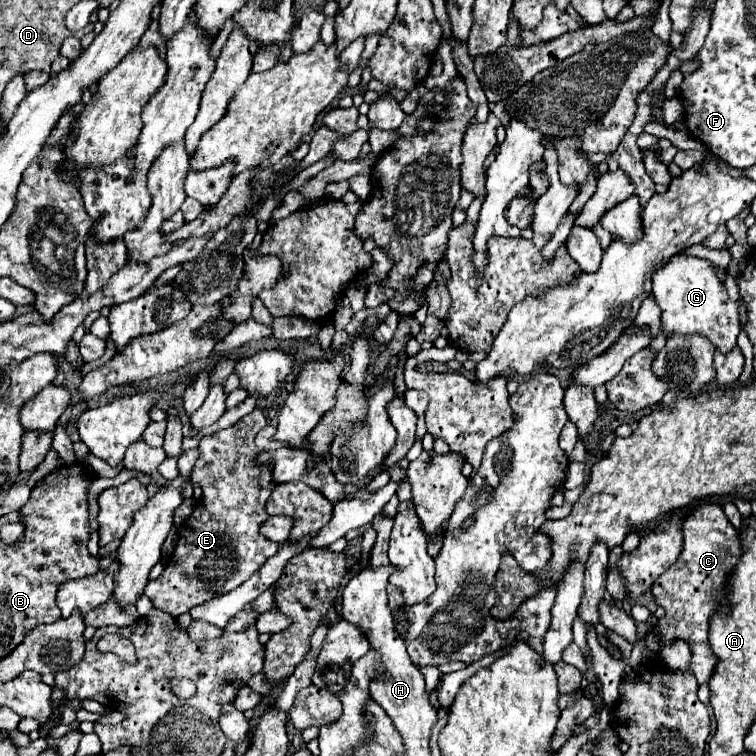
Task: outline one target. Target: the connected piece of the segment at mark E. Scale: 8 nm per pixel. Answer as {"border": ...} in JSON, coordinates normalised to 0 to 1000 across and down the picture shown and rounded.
{"border":[[[336,540],[310,563],[265,582],[265,606],[259,608],[251,635],[262,638],[267,659],[251,685],[238,696],[233,728],[217,757],[190,778],[198,796],[225,815],[246,812],[257,799],[315,778],[368,730],[370,720],[344,706],[344,696],[354,688],[349,675],[352,661],[365,646],[357,614],[339,611],[344,595],[336,587],[336,577],[349,563],[349,545]]]}

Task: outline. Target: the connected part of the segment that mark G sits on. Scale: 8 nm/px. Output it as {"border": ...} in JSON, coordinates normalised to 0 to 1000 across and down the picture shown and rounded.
{"border":[[[897,336],[889,339],[878,354],[865,360],[865,384],[862,392],[876,407],[876,429],[881,442],[929,442],[934,444],[955,468],[966,466],[974,458],[974,444],[979,442],[979,418],[976,402],[966,397],[958,373],[947,365],[942,347]]]}

